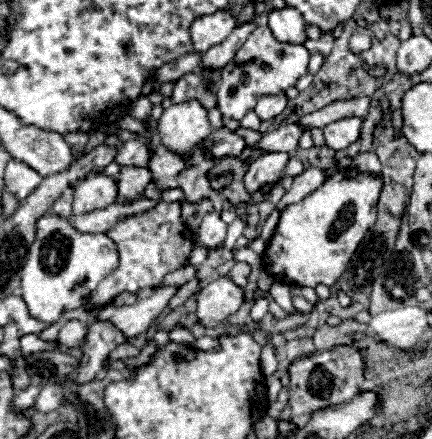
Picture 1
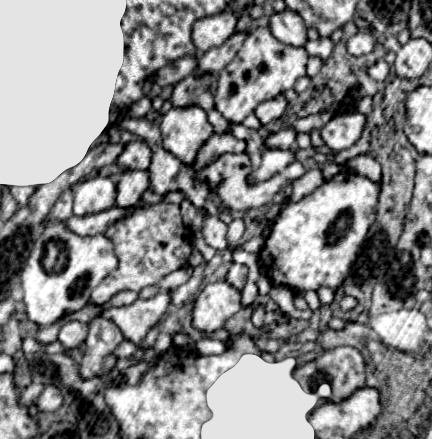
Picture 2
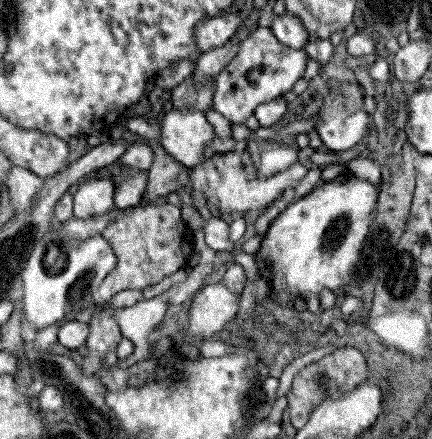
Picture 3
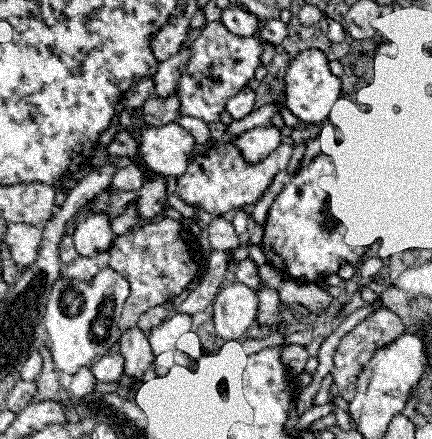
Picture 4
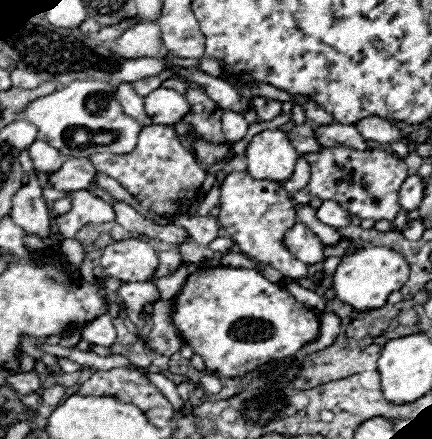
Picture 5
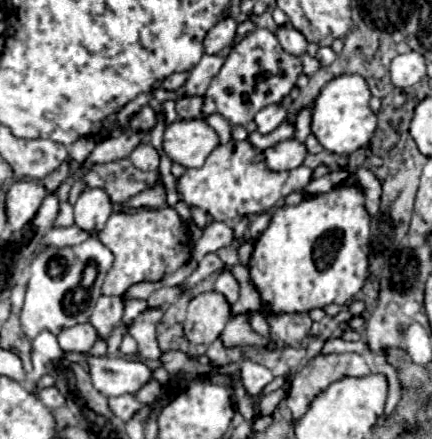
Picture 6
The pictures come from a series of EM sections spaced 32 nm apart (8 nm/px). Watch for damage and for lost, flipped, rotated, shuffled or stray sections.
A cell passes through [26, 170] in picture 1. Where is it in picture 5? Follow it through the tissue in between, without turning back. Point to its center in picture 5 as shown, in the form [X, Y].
[142, 41]

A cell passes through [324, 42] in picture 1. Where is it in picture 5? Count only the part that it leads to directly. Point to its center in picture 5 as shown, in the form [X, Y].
[413, 230]

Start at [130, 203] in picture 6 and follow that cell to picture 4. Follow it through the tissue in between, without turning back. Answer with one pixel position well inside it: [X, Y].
[151, 205]

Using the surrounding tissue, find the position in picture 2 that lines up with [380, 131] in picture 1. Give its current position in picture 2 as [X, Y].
[380, 131]

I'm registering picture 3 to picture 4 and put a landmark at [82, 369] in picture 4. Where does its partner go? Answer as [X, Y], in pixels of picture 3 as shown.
[48, 329]

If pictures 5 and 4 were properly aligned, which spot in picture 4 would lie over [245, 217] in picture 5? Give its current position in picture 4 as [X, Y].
[222, 191]

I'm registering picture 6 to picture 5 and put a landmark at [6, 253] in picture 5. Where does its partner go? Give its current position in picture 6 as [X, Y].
[139, 418]

